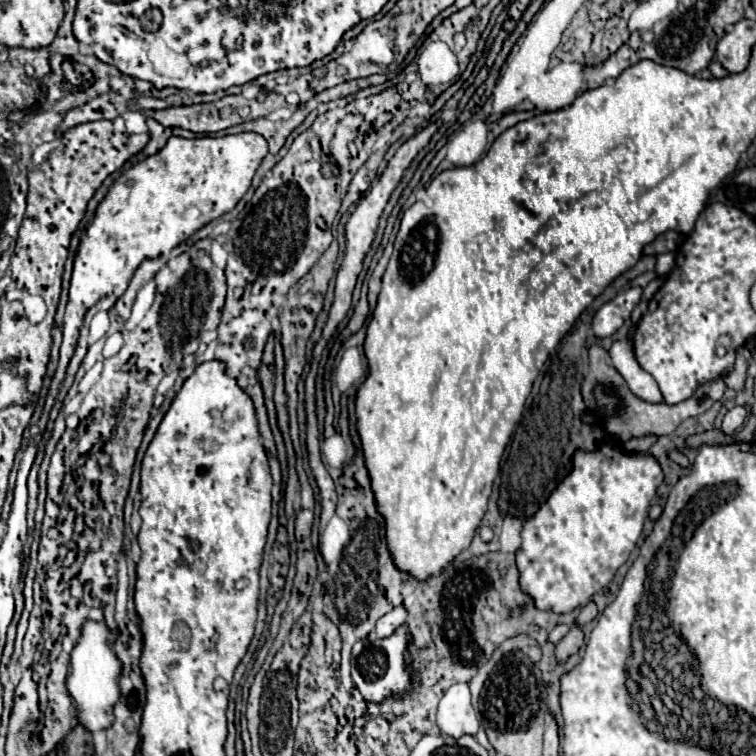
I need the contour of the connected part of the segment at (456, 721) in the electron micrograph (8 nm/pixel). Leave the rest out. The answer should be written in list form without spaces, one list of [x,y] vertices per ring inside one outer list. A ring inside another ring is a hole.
[[[454,684],[446,690],[444,698],[438,704],[436,724],[442,734],[448,734],[452,738],[460,738],[466,734],[476,736],[480,724],[470,704],[468,684]]]

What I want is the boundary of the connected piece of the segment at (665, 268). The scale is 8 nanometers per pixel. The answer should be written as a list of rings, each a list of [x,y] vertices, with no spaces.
[[[666,252],[666,254],[656,256],[656,274],[658,276],[668,276],[672,266],[674,266],[674,252]]]

